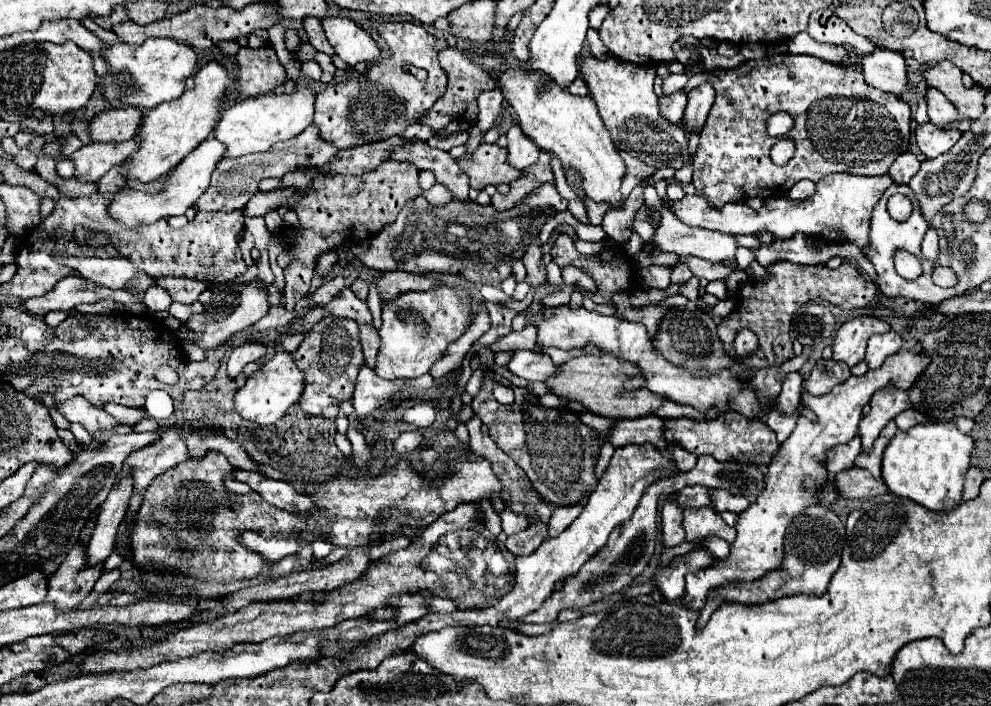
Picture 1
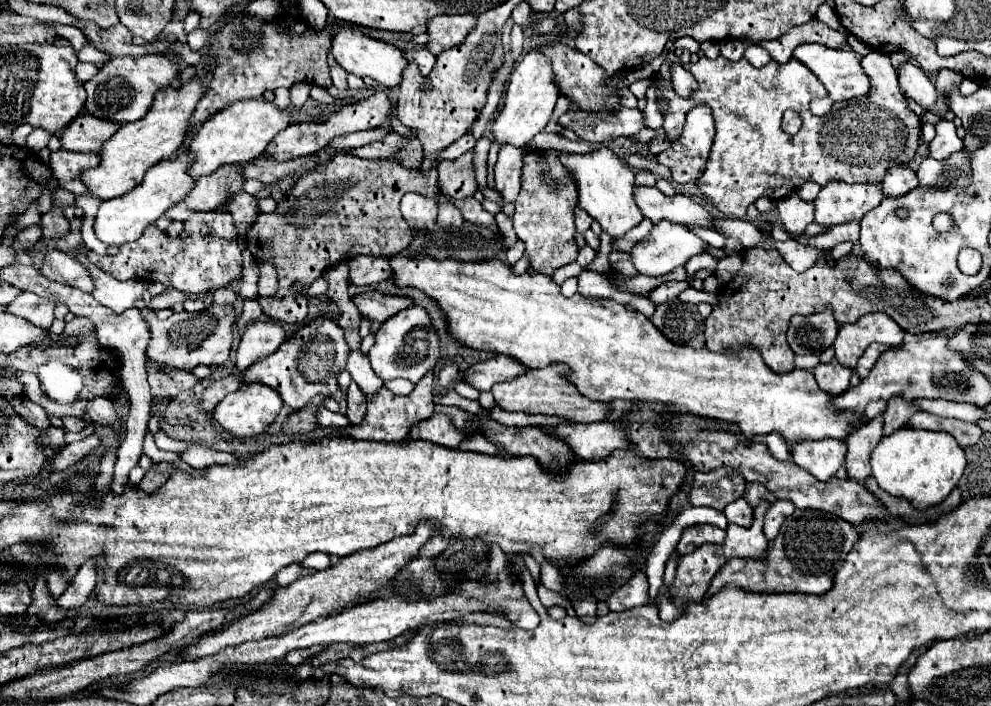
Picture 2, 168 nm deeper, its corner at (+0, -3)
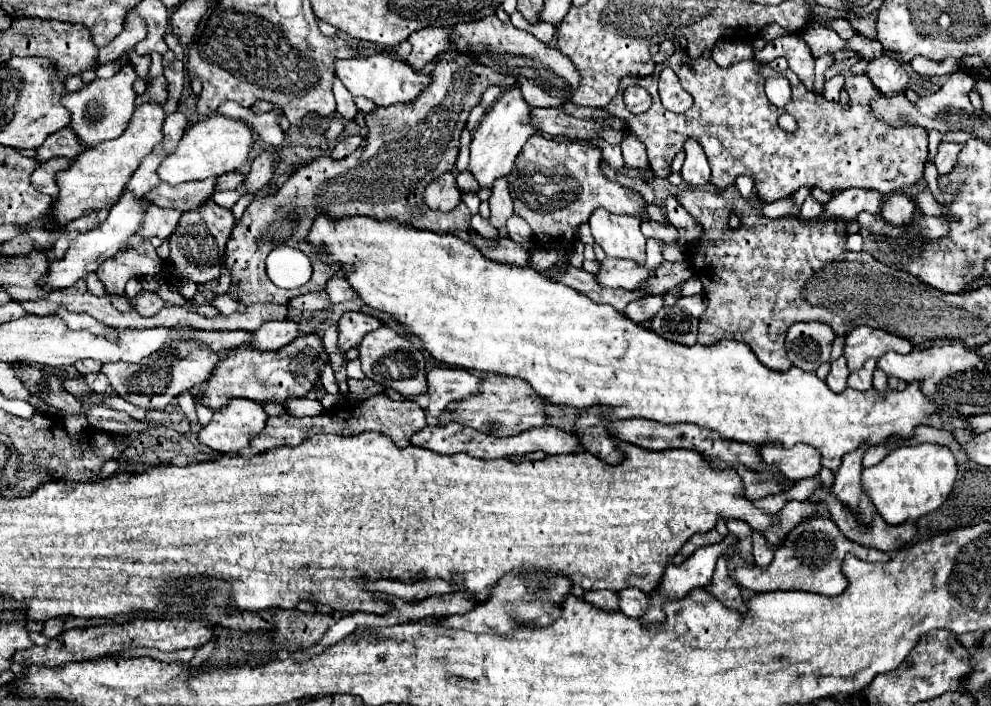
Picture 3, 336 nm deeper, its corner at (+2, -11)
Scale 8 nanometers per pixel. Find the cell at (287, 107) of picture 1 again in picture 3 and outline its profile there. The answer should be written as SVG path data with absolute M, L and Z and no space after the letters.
M212 114L196 124L192 124L184 138L180 140L174 154L166 156L166 160L158 168L158 176L166 184L182 184L192 180L206 180L212 176L222 176L226 172L240 170L246 166L252 148L256 146L256 132L242 120L232 120L222 114Z

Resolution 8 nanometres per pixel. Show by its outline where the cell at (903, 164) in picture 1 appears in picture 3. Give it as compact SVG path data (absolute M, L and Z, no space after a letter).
M896 192L896 194L886 196L886 200L882 204L882 210L880 210L880 216L886 222L892 222L892 224L900 226L900 224L910 224L912 222L914 210L916 210L916 202L912 198L908 198L906 194Z

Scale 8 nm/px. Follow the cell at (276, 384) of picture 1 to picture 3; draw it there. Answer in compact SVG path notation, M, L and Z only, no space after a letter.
M232 398L224 408L216 410L210 424L198 432L198 440L222 454L236 454L264 430L268 414L260 402L248 398Z

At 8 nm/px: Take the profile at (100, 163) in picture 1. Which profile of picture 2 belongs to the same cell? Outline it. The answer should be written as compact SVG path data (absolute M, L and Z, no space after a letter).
M58 150L50 154L50 170L58 180L60 188L80 196L86 194L86 186L80 182L78 174L84 168L94 168L98 164L98 154L94 152L66 152Z

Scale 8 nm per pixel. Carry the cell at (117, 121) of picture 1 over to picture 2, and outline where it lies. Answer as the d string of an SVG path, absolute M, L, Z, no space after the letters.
M80 114L74 118L74 122L70 122L70 126L64 128L60 144L62 150L98 152L102 148L102 142L106 142L118 128L120 126L114 126L114 122L106 122L90 114Z

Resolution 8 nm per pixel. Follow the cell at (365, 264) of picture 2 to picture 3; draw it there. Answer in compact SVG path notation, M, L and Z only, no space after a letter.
M338 272L338 274L332 276L332 280L326 284L326 292L328 292L328 296L330 296L330 300L332 300L334 304L352 300L352 298L358 296L358 294L352 290L352 286L348 284L348 280L344 278L342 272Z

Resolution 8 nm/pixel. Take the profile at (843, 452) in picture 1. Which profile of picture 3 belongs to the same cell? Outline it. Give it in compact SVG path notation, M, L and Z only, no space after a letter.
M764 444L758 446L758 452L766 464L776 464L780 472L798 482L802 478L814 478L820 474L820 452L814 446L796 444L794 448L786 450L780 444Z

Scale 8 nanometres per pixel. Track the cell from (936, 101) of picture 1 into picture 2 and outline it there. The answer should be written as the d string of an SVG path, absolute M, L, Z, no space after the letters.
M912 62L900 64L900 68L898 68L898 82L900 82L900 92L904 94L904 98L912 98L924 110L930 110L932 104L936 102L936 88L934 88L934 84Z

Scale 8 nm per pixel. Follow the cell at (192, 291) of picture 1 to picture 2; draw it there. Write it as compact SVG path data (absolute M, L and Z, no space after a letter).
M166 290L158 296L154 296L150 304L154 310L162 310L162 308L172 308L174 304L182 304L186 298L188 298L188 294L182 294L178 290Z

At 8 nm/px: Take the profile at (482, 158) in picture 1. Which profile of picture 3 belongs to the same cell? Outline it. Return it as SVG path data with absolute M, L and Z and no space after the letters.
M444 172L432 180L424 192L424 200L432 210L452 212L462 202L462 192L456 184L456 172Z

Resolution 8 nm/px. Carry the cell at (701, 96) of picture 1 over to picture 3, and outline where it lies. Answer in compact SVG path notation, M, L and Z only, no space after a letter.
M688 138L684 144L684 152L686 152L686 160L682 166L682 180L684 184L692 186L692 188L700 188L704 184L710 182L710 166L706 160L706 154L700 146L700 142L696 142L696 138Z

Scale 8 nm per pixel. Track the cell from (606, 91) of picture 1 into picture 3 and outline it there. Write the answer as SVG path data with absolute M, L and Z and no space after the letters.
M486 16L476 22L454 26L450 48L470 50L480 64L486 64L496 72L500 70L510 76L514 74L522 88L524 100L534 108L564 106L580 84L580 72L576 70L576 66L572 66L566 54L562 54L558 48L546 46L530 32L516 30L512 24L502 24L496 16Z

